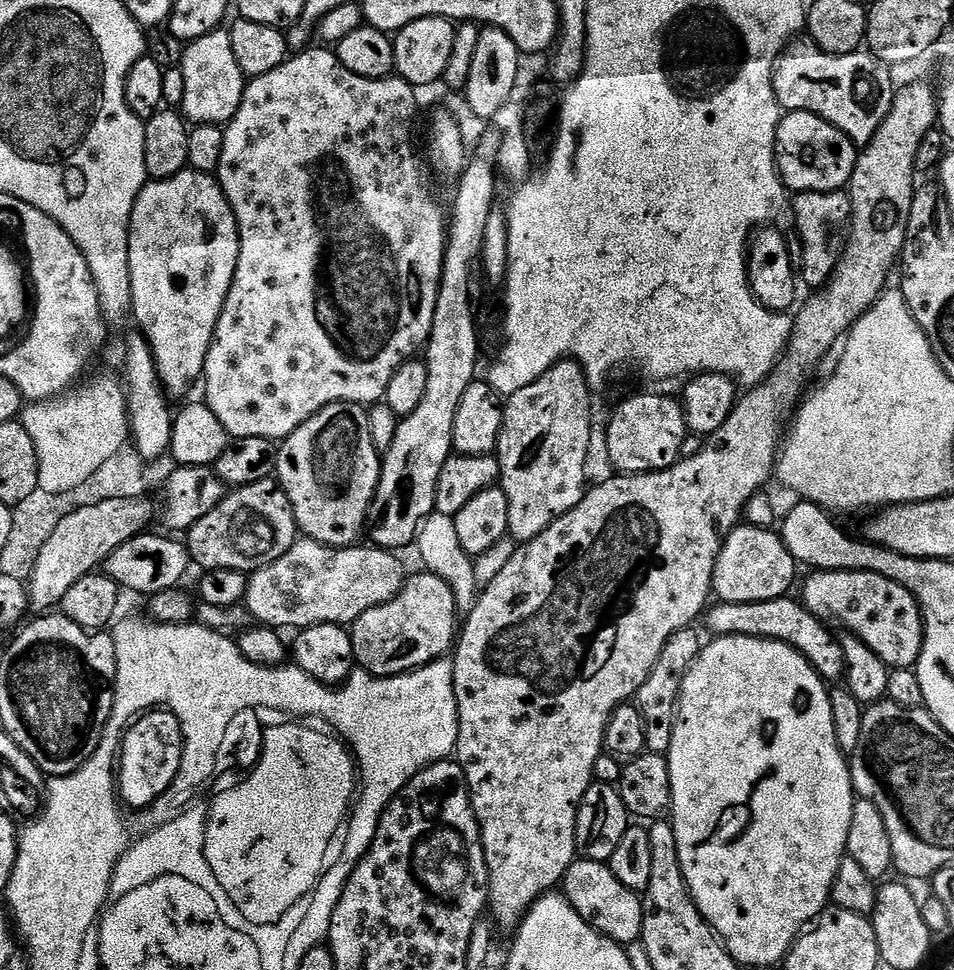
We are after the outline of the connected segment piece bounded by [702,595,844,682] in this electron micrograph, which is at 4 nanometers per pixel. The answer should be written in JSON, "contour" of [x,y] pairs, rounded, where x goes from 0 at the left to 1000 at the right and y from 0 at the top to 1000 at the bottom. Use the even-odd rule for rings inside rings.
{"contour":[[[825,613],[785,623],[751,621],[737,632],[736,643],[739,643],[747,652],[745,655],[751,658],[800,656],[802,660],[819,660],[821,664],[826,664],[841,673],[851,684],[851,690],[857,694],[861,701],[879,702],[885,696],[885,675],[879,659],[875,655],[872,657],[872,652],[868,648],[871,646],[865,640],[858,639],[838,618],[830,618],[829,613]]]}

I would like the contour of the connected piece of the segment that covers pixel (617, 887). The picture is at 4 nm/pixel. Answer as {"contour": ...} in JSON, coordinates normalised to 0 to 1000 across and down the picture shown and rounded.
{"contour":[[[604,886],[591,902],[589,923],[618,956],[630,961],[638,969],[644,969],[651,975],[659,975],[658,973],[665,972],[666,969],[668,972],[674,966],[674,927],[656,913],[652,913],[652,909],[648,909],[648,905],[644,905],[634,888]]]}

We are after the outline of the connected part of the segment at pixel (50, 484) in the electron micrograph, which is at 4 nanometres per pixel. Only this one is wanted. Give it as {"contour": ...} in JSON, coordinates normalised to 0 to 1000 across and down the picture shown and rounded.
{"contour":[[[105,392],[83,400],[62,410],[30,415],[23,425],[25,442],[40,468],[41,503],[53,509],[65,509],[85,501],[136,454],[129,399]]]}

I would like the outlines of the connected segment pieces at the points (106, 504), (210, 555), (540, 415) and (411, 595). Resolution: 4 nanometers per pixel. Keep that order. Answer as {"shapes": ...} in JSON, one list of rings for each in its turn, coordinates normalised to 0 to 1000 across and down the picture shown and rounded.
{"shapes":[[[[152,512],[116,513],[102,521],[86,522],[65,534],[49,555],[27,599],[32,630],[46,633],[69,616],[69,608],[88,594],[95,594],[136,555],[148,552],[159,534],[158,514]]],[[[284,494],[240,506],[235,514],[229,518],[229,522],[224,522],[224,526],[220,526],[220,530],[216,530],[216,534],[212,534],[197,545],[195,564],[200,580],[204,585],[206,581],[210,588],[236,586],[263,592],[268,587],[278,586],[283,579],[296,575],[296,571],[300,571],[300,567],[304,567],[304,563],[308,563],[311,556],[310,535],[306,529],[302,510],[294,504],[294,500],[288,494]]],[[[596,369],[587,371],[572,386],[568,386],[556,398],[547,398],[537,408],[531,409],[527,418],[528,434],[524,444],[524,455],[520,458],[518,467],[524,476],[523,502],[528,504],[530,518],[535,522],[532,535],[532,553],[542,562],[556,559],[568,551],[589,530],[602,526],[606,518],[610,518],[614,506],[612,484],[614,464],[618,464],[618,443],[621,442],[622,401],[616,399],[612,389],[612,380]]],[[[440,588],[437,594],[429,593],[423,605],[412,619],[384,629],[368,643],[369,675],[372,684],[390,697],[419,697],[422,693],[442,689],[455,680],[469,677],[480,660],[478,614],[474,609],[475,603],[448,588]]]]}

